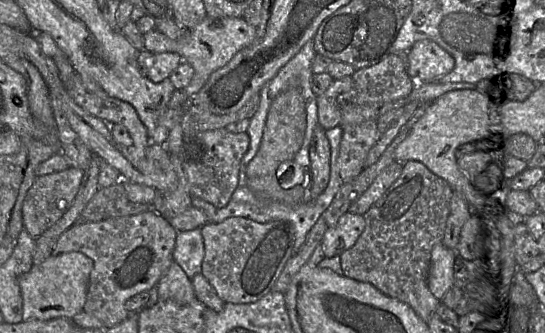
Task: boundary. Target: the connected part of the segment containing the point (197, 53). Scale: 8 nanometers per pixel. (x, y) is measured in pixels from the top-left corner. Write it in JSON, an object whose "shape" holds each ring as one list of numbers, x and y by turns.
{"shape":[[205,17,196,27,188,30,177,40,172,40,155,29,144,34,144,50,154,54,173,52,181,56,194,69,190,84,184,89,189,102,207,82,209,76,217,69,225,66,241,49,252,44,256,37,256,27,248,24,243,17]]}

